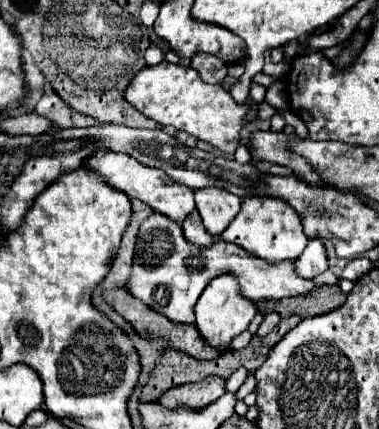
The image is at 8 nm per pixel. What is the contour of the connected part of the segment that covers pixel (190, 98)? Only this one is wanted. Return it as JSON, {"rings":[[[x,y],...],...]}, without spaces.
{"rings":[[[164,61],[154,67],[146,67],[130,81],[126,97],[138,111],[156,123],[186,131],[230,155],[234,155],[240,143],[240,131],[248,125],[246,117],[250,113],[250,105],[236,103],[220,85],[204,83],[200,73],[190,65],[174,65]]]}

